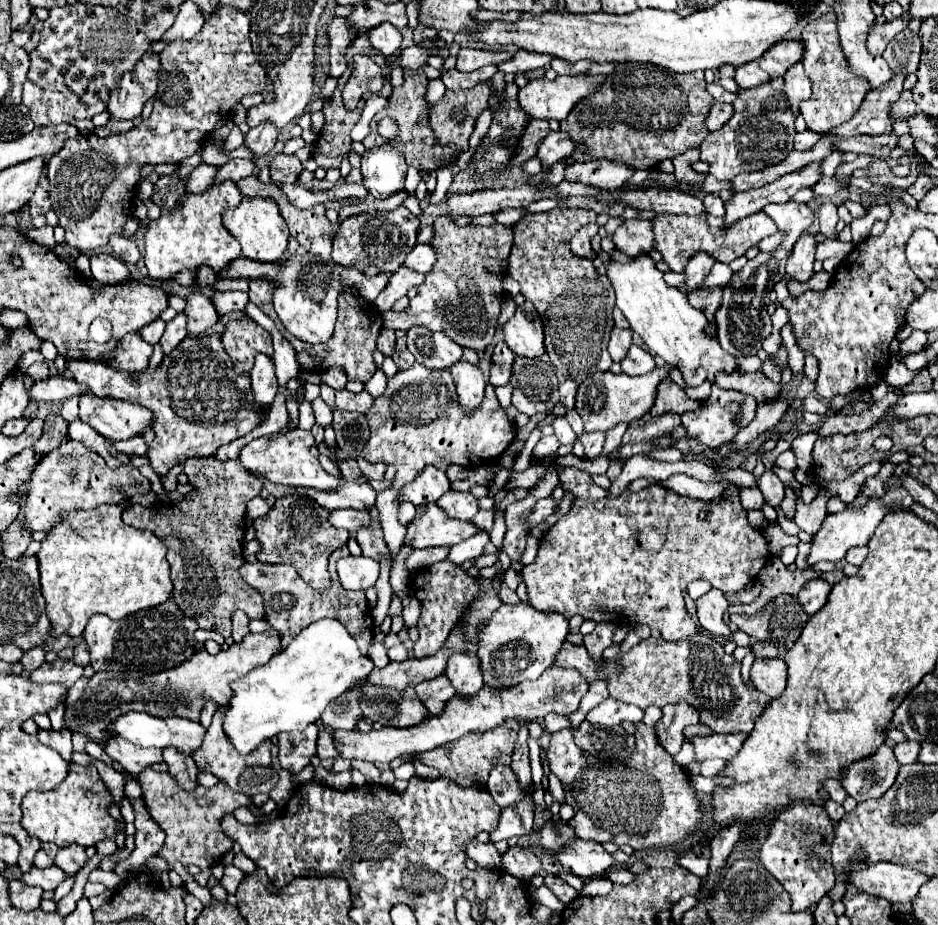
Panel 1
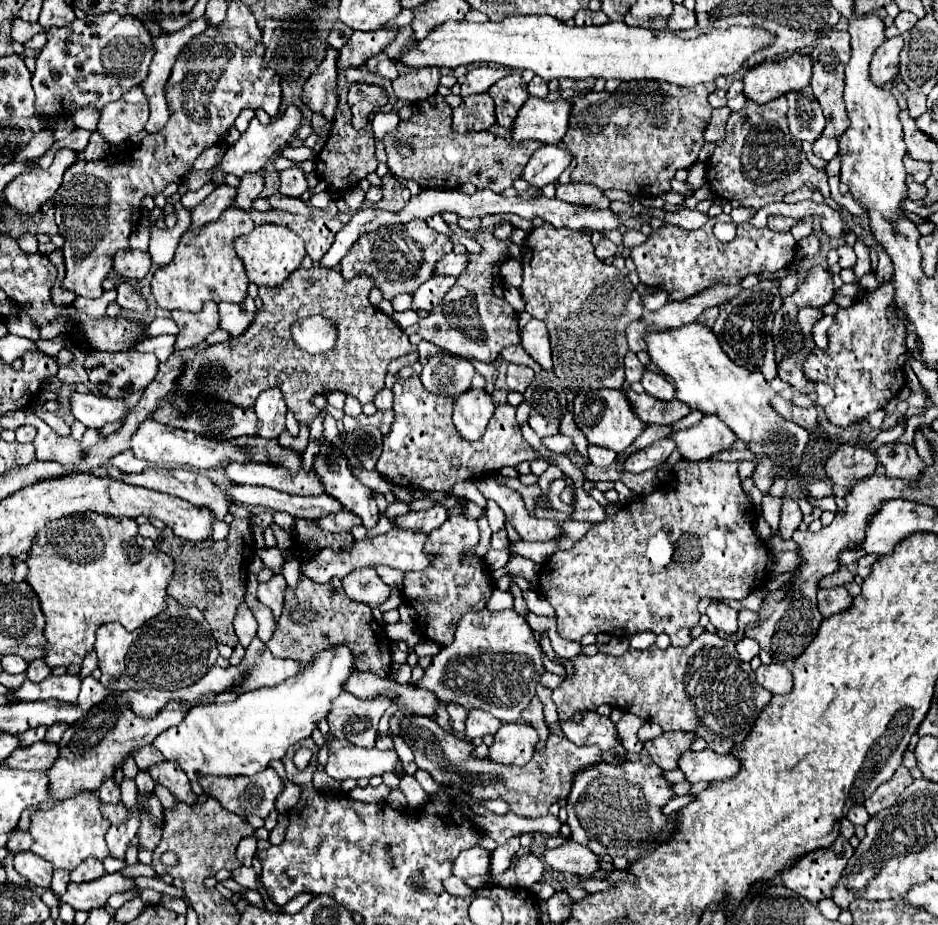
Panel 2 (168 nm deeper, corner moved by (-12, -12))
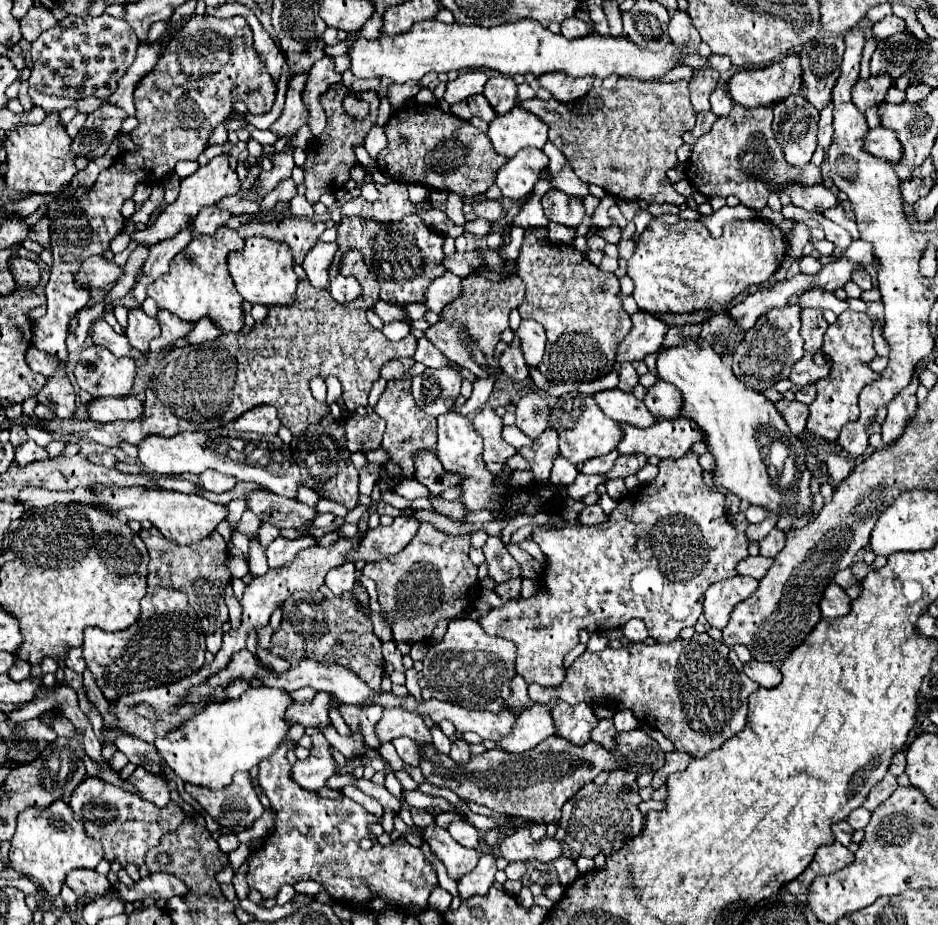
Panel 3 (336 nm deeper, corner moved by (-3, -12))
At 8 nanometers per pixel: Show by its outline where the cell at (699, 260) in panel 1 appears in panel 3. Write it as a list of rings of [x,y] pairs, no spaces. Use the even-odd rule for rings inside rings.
[[[637,312],[631,318],[633,318],[633,328],[619,344],[619,350],[617,350],[619,364],[643,360],[647,354],[657,352],[669,330],[669,324],[665,320],[649,312]]]

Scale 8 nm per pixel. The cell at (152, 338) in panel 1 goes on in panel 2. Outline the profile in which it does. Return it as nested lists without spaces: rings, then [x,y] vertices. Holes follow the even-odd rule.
[[[156,336],[156,338],[148,338],[148,340],[138,340],[132,348],[136,352],[152,352],[160,362],[164,362],[170,354],[174,346],[174,336]]]

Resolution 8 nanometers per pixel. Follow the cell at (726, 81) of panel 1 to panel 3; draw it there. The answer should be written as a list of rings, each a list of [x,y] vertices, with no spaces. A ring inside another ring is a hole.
[[[723,84],[723,88],[715,88],[715,92],[711,94],[711,112],[715,116],[727,116],[733,108],[733,100],[727,92],[727,86]]]

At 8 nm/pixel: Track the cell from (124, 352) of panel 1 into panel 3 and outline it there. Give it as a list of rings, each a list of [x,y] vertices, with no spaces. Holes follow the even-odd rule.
[[[103,346],[85,348],[75,366],[75,378],[81,390],[93,398],[127,396],[137,376],[133,358],[117,358]]]

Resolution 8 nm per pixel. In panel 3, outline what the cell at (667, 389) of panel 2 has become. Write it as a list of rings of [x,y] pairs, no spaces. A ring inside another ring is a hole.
[[[657,380],[657,384],[647,390],[643,402],[649,412],[659,418],[677,418],[681,410],[681,392],[675,390],[673,384]]]

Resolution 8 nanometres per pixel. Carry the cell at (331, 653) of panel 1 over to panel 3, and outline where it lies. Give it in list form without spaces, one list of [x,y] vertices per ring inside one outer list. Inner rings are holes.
[[[249,686],[239,698],[227,700],[227,702],[209,702],[199,714],[195,712],[181,726],[173,728],[173,732],[167,732],[167,736],[157,736],[155,748],[163,756],[163,760],[169,764],[169,768],[183,782],[191,782],[195,786],[205,786],[211,790],[221,790],[223,786],[231,784],[235,772],[251,770],[261,760],[271,756],[285,742],[289,728],[293,726],[285,718],[285,712],[291,704],[293,704],[293,698],[289,696],[289,692],[283,692],[279,688],[265,688],[265,686],[253,688],[253,686]]]

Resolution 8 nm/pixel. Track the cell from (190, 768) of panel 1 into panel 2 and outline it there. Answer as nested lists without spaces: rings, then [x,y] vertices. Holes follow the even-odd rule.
[[[166,760],[166,762],[160,762],[160,764],[154,764],[150,768],[150,776],[154,780],[154,784],[158,786],[166,786],[176,800],[184,802],[186,806],[192,806],[196,804],[196,794],[192,792],[190,788],[190,782],[188,782],[188,776],[182,772],[182,768],[172,762],[172,760]]]

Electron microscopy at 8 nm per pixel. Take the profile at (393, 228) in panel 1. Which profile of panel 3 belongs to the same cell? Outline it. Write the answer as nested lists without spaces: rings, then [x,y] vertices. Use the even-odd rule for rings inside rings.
[[[415,214],[405,216],[401,222],[375,222],[365,218],[343,218],[337,228],[337,244],[339,244],[339,258],[333,260],[329,268],[329,292],[337,302],[349,302],[355,296],[347,296],[347,278],[339,274],[339,260],[343,258],[343,252],[349,252],[351,248],[363,252],[365,264],[375,272],[375,280],[381,286],[381,300],[387,304],[411,304],[411,302],[423,302],[423,290],[445,272],[441,266],[443,254],[443,236],[427,228]]]

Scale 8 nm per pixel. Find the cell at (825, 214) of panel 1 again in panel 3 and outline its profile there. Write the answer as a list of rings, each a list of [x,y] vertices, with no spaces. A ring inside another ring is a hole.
[[[817,184],[817,186],[787,186],[785,192],[791,196],[793,204],[795,206],[801,206],[809,212],[825,212],[829,208],[835,208],[839,202],[837,202],[837,196],[833,192],[829,192],[823,184]]]

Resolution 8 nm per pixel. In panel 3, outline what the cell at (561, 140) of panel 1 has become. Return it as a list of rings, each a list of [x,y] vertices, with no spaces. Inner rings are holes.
[[[523,148],[515,158],[499,168],[497,186],[505,198],[525,198],[533,192],[537,180],[541,180],[543,168],[549,166],[549,156],[539,148]]]

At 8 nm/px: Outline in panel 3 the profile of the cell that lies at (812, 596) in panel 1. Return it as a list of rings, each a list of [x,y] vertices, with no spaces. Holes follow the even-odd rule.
[[[829,584],[827,592],[823,592],[823,600],[819,602],[823,618],[829,620],[845,616],[849,612],[849,606],[851,606],[851,598],[837,584]]]

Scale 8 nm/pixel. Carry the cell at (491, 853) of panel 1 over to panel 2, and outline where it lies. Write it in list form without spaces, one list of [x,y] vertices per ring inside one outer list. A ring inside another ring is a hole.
[[[482,846],[462,850],[454,862],[452,874],[458,878],[468,878],[474,874],[484,876],[488,872],[488,856],[490,856],[490,852]]]

